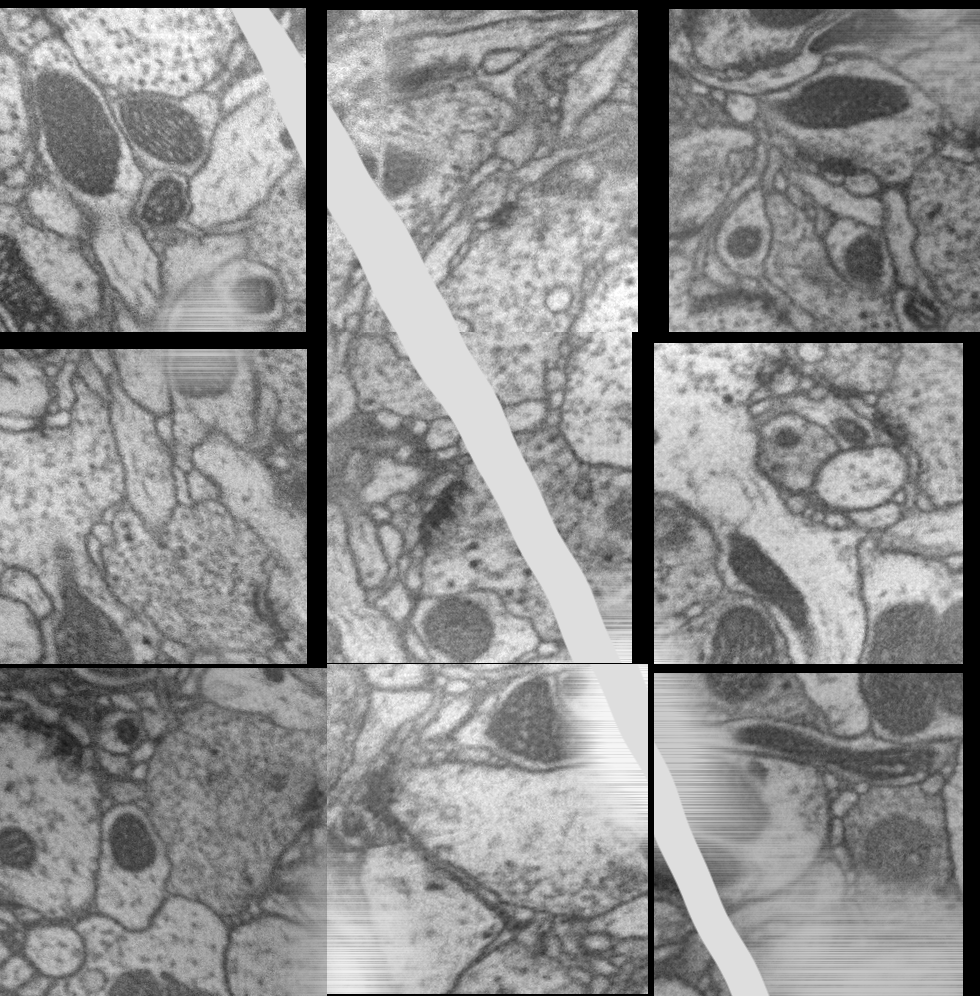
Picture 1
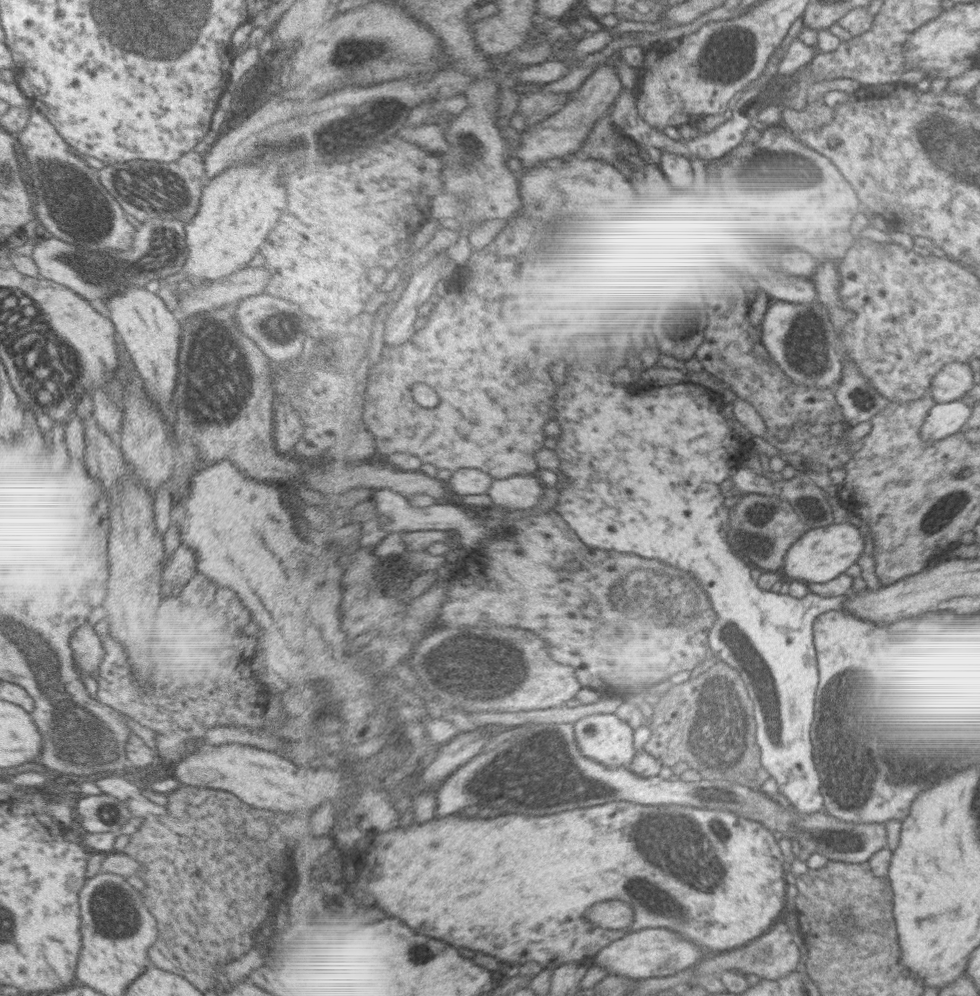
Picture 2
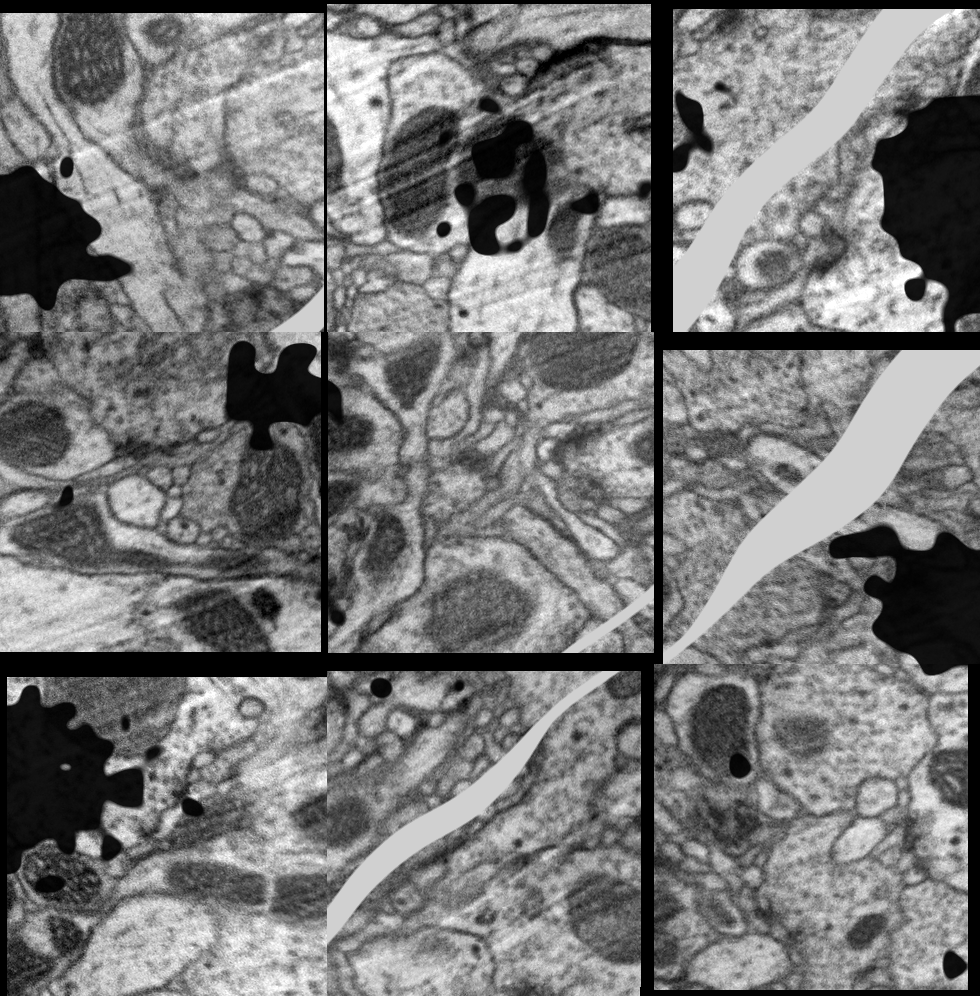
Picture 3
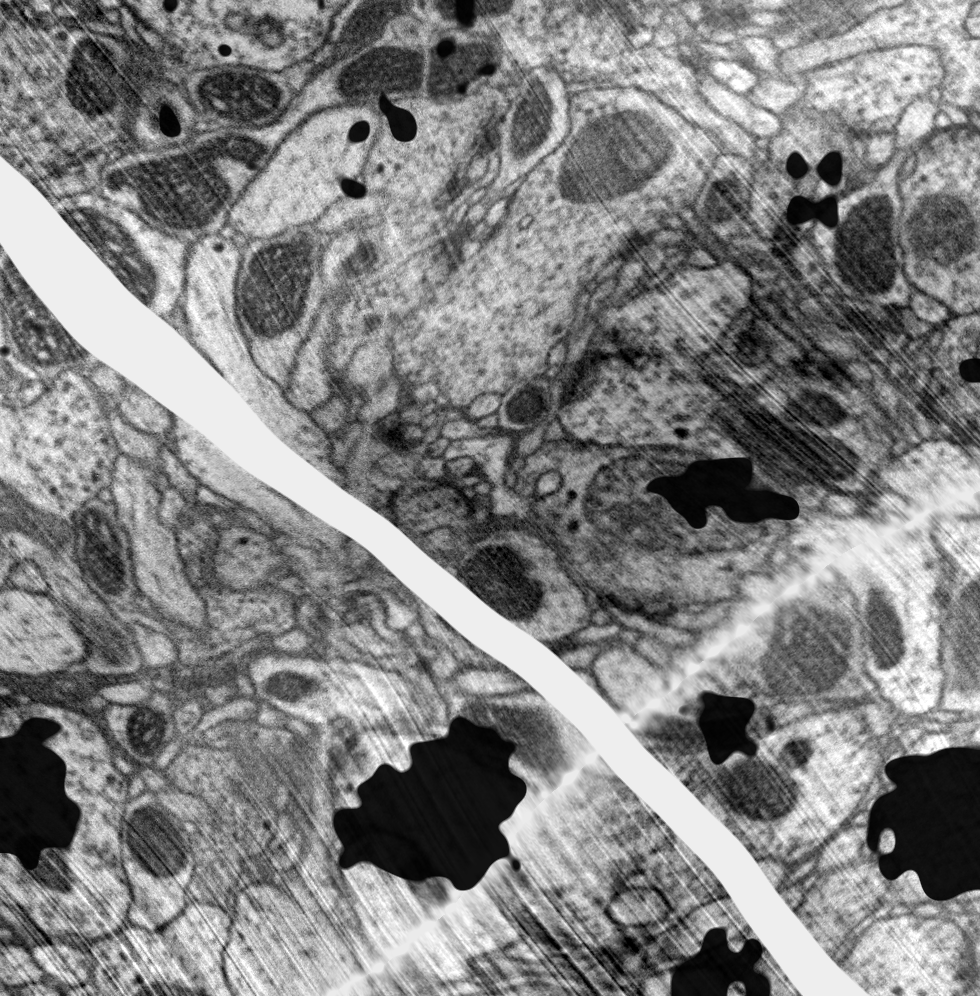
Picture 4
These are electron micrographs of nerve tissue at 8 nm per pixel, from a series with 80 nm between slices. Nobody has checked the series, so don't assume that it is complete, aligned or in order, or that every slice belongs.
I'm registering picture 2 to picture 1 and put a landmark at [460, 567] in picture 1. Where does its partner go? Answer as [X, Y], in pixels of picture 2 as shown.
[489, 608]

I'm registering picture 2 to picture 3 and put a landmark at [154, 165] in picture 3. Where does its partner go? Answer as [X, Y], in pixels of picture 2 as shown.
[288, 459]

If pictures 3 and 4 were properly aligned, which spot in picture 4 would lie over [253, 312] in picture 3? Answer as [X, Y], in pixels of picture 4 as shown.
[420, 503]

